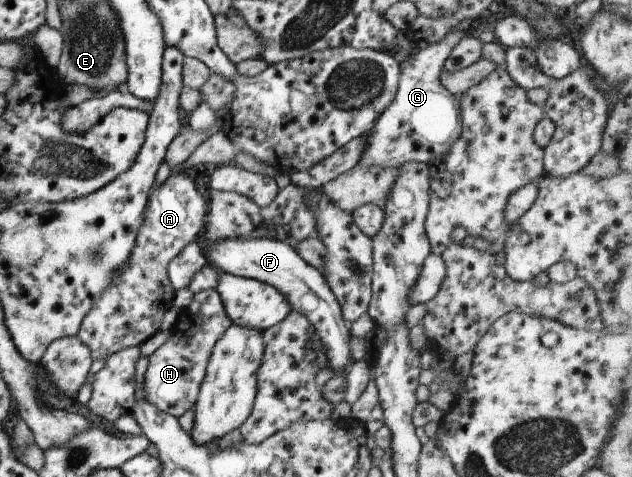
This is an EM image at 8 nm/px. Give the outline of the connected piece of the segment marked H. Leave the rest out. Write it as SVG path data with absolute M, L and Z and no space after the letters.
M207 289L194 293L191 300L180 309L178 316L180 323L172 330L167 331L170 334L167 340L146 358L147 364L142 380L142 397L144 400L151 403L161 412L173 415L176 419L185 410L192 408L194 405L213 345L231 324L223 310L220 296L215 289Z

